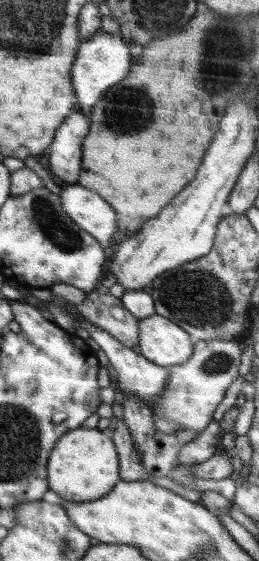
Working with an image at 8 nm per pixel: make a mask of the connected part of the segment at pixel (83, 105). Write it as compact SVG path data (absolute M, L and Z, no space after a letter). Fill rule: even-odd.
M99 30L89 41L81 43L80 52L72 68L73 87L76 88L77 106L83 114L90 116L93 106L114 85L118 85L132 69L133 52L131 45L117 33Z

